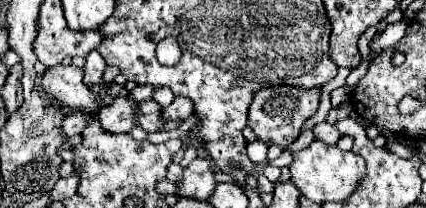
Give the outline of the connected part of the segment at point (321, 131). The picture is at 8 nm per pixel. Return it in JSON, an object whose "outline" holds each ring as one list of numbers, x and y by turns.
{"outline":[[328,121,318,123,318,125,314,127,314,135,316,135,318,141,322,141,322,143,326,143,326,145,336,145,338,139,342,137,342,133,336,129,336,125,332,125,332,123,328,123]]}

